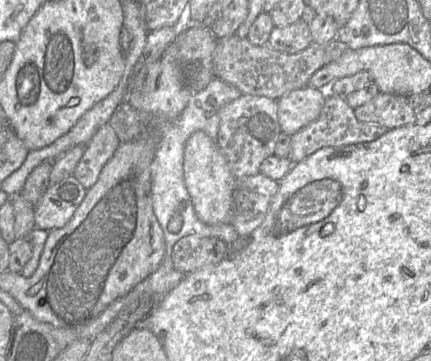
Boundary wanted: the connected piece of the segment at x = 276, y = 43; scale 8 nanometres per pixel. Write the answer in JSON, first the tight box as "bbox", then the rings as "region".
{"bbox":[268,19,311,54],"region":[[[303,19],[285,27],[274,27],[268,40],[271,48],[286,54],[298,53],[311,43],[310,29]]]}

